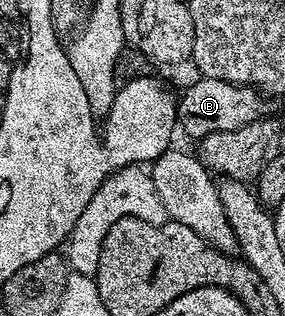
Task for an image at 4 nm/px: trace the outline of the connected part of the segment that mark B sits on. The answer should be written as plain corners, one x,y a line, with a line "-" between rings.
209,76
196,78
196,81
185,90
179,93
178,103
176,106
176,115
178,117
179,127
184,128
184,132
188,136
196,136
195,138
203,138
214,134
215,132
225,132
226,130
238,130
244,124
253,124
255,120
267,117
268,104
263,95
254,88
248,88
244,84
231,84
225,80
215,80

